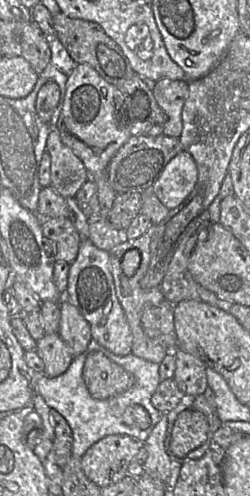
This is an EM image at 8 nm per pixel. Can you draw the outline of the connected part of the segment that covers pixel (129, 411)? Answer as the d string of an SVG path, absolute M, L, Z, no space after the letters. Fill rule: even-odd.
M94 340L80 355L74 356L68 369L57 377L38 375L37 391L50 410L57 411L67 421L72 431L72 457L81 458L93 444L109 435L127 435L144 443L153 428L162 418L162 413L151 403L152 395L162 380L159 375L159 364L128 354L119 356ZM99 351L134 377L134 385L126 392L105 400L91 397L82 377L85 359L90 352Z

